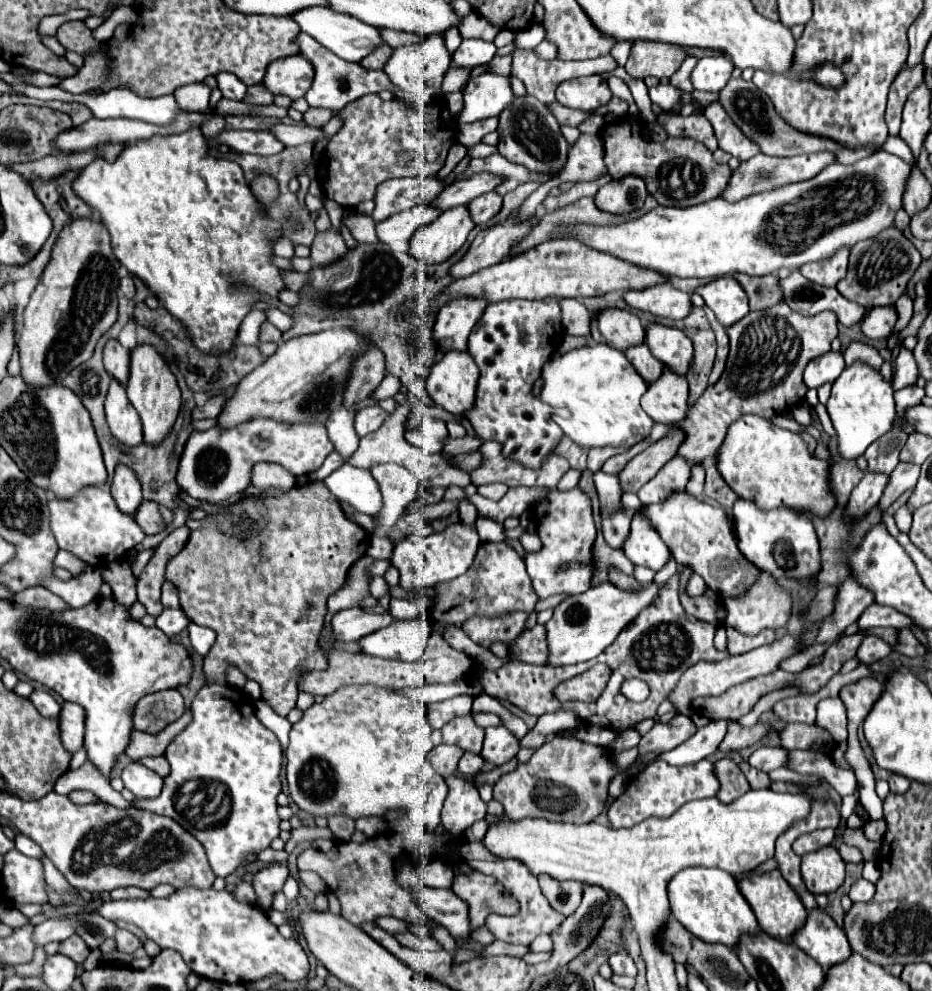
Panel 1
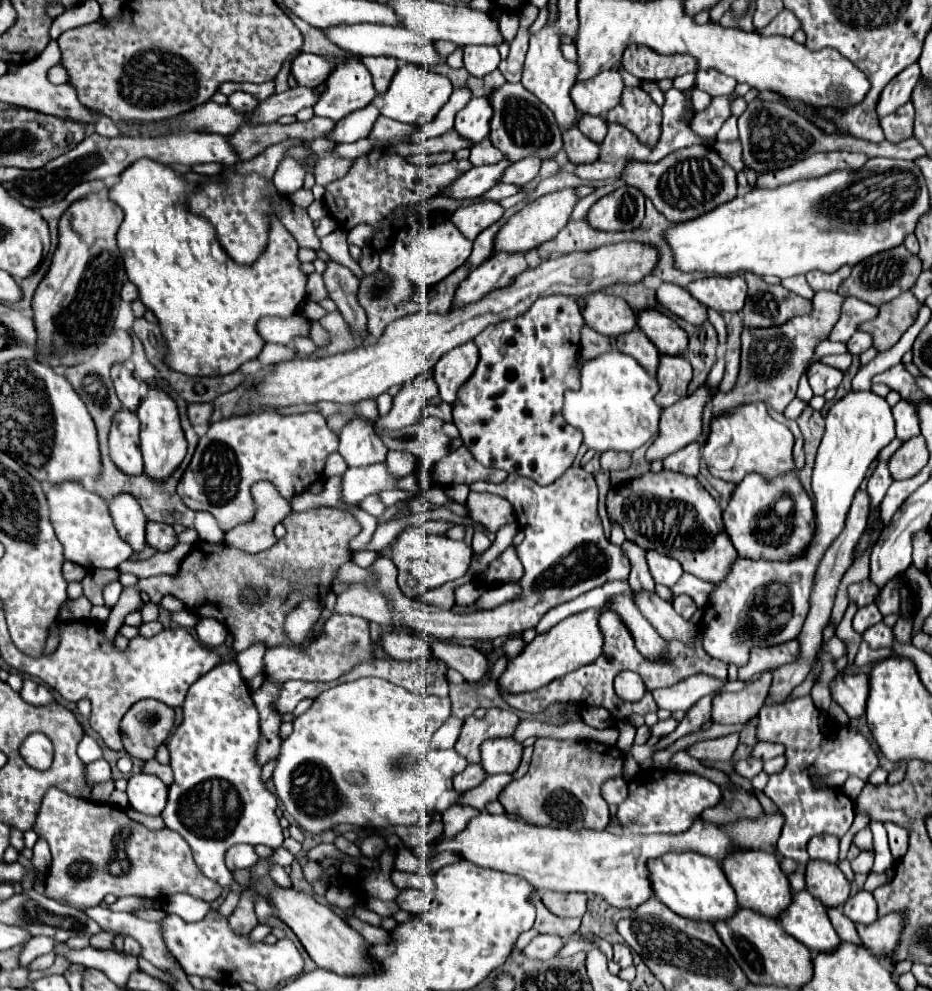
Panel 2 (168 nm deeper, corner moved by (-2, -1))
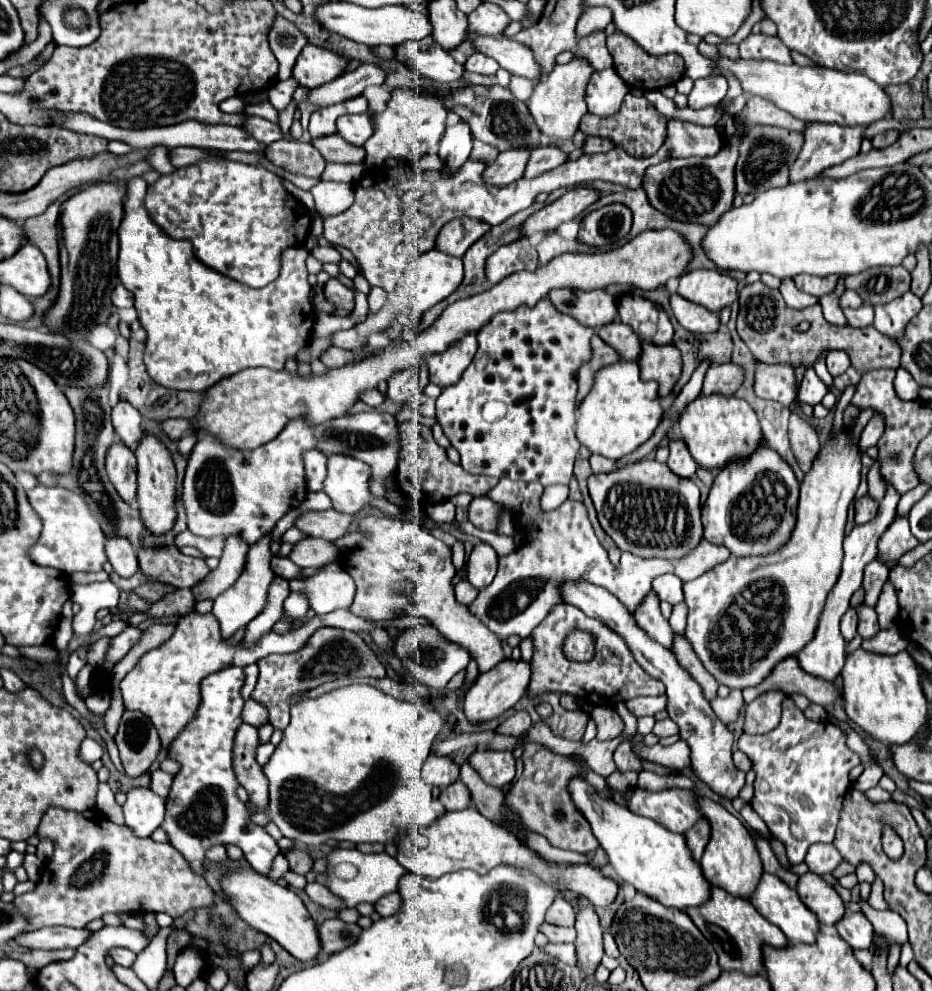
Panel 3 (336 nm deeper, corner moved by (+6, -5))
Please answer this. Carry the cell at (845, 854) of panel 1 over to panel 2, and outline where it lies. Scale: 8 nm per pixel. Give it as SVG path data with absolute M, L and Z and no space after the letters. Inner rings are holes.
M863 850L855 860L851 860L851 868L853 872L861 872L861 874L869 874L873 866L873 852L871 850Z

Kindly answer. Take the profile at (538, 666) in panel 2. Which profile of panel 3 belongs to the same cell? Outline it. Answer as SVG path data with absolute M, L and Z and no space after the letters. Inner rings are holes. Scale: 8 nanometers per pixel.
M523 660L501 662L501 666L497 666L497 670L489 670L485 674L481 674L465 696L463 712L465 712L467 720L471 724L481 724L481 722L489 722L493 718L499 718L503 712L507 712L509 708L513 708L521 700L521 696L529 684L529 678L531 678L529 664Z

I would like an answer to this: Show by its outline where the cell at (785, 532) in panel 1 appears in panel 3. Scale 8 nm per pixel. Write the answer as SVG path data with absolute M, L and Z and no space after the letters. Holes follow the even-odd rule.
M767 444L743 458L727 462L713 480L701 508L705 540L727 546L733 556L767 554L783 546L795 526L799 502L799 480L791 466Z

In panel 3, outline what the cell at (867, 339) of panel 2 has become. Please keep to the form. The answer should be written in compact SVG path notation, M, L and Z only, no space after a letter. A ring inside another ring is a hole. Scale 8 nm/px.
M833 350L833 354L827 354L825 362L827 362L827 370L829 370L829 374L831 374L833 378L835 378L835 376L841 376L841 374L851 366L849 356L847 356L843 350Z

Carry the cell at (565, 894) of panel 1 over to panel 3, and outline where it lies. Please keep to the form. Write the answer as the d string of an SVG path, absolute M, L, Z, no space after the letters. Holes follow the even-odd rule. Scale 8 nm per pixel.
M557 896L553 906L547 910L547 922L555 924L555 926L573 926L575 924L575 908L563 896Z

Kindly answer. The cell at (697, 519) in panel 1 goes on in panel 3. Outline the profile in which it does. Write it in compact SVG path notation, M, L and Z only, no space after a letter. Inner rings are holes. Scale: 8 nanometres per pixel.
M639 460L609 474L591 474L587 482L601 528L623 552L643 558L681 558L703 538L699 488L689 478L675 476L667 464Z

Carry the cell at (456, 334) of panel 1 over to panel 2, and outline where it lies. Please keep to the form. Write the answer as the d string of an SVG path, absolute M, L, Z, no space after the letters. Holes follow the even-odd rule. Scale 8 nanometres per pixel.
M495 254L477 266L457 288L453 298L453 308L463 308L469 302L485 298L489 292L507 288L517 278L517 274L527 270L523 254Z

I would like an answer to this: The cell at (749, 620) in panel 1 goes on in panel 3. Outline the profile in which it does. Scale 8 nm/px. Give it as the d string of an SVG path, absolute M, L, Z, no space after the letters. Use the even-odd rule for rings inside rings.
M849 430L829 438L801 482L797 524L789 540L771 554L731 556L713 570L683 584L685 604L689 606L685 636L707 672L719 684L735 690L753 688L761 684L781 660L797 656L797 652L813 640L827 594L841 574L845 520L859 488L859 472L861 450L857 444L851 444ZM759 580L771 580L773 584L769 590L769 608L765 610L745 602L747 616L743 610L735 610L731 620L729 604L735 604L735 598L743 590L751 590ZM727 626L733 626L737 636L727 636ZM743 638L753 638L753 652L743 652Z

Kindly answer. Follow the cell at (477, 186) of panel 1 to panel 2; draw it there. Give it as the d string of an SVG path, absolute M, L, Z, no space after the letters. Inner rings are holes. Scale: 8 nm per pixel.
M523 158L511 166L507 166L499 178L499 184L515 184L515 186L523 186L525 182L533 180L539 172L541 160L539 158Z

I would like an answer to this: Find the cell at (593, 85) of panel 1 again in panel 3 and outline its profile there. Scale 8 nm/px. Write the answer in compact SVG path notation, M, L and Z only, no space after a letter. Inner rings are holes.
M607 68L601 72L593 72L587 84L585 100L589 112L599 116L611 116L621 108L625 94L629 94L629 84L625 84L613 68Z

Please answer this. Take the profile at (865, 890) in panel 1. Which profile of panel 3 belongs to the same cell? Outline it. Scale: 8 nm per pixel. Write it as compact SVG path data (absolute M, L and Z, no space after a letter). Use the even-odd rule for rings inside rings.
M847 912L841 922L837 922L837 934L853 948L853 950L869 950L873 942L873 926L859 912Z

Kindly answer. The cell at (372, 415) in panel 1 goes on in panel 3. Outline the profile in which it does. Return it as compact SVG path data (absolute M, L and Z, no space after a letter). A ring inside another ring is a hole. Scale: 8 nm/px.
M329 458L329 472L325 478L323 492L331 498L333 510L343 514L357 514L365 506L373 506L387 516L399 516L401 508L393 506L385 498L375 498L369 490L369 466L345 458Z

